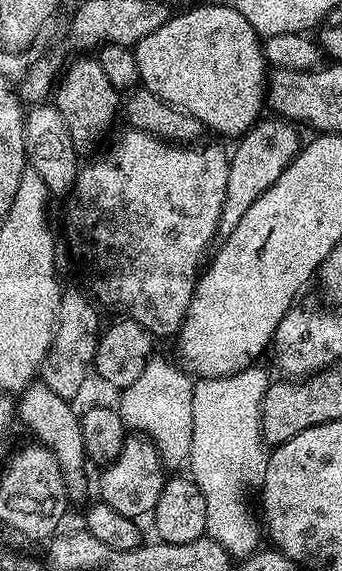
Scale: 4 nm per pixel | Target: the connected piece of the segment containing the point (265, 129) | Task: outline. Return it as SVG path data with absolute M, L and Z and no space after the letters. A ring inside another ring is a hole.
M265 119L255 121L250 129L237 138L238 146L235 147L234 153L232 149L229 154L228 187L222 214L218 220L217 236L219 238L225 239L228 235L232 235L244 211L248 211L248 207L252 207L252 203L256 203L256 199L260 199L260 195L268 191L268 187L272 187L276 179L280 179L282 172L290 166L291 161L300 152L298 133L294 130L297 128L285 119L270 120L274 121L265 121Z

